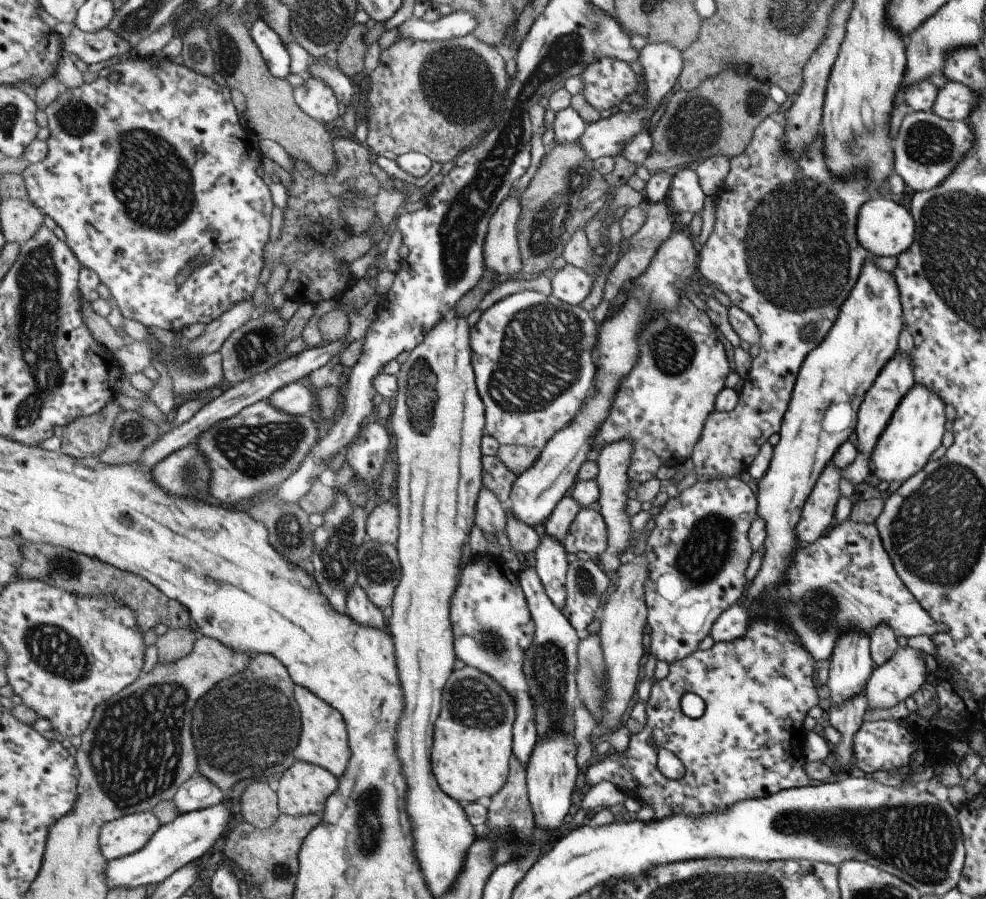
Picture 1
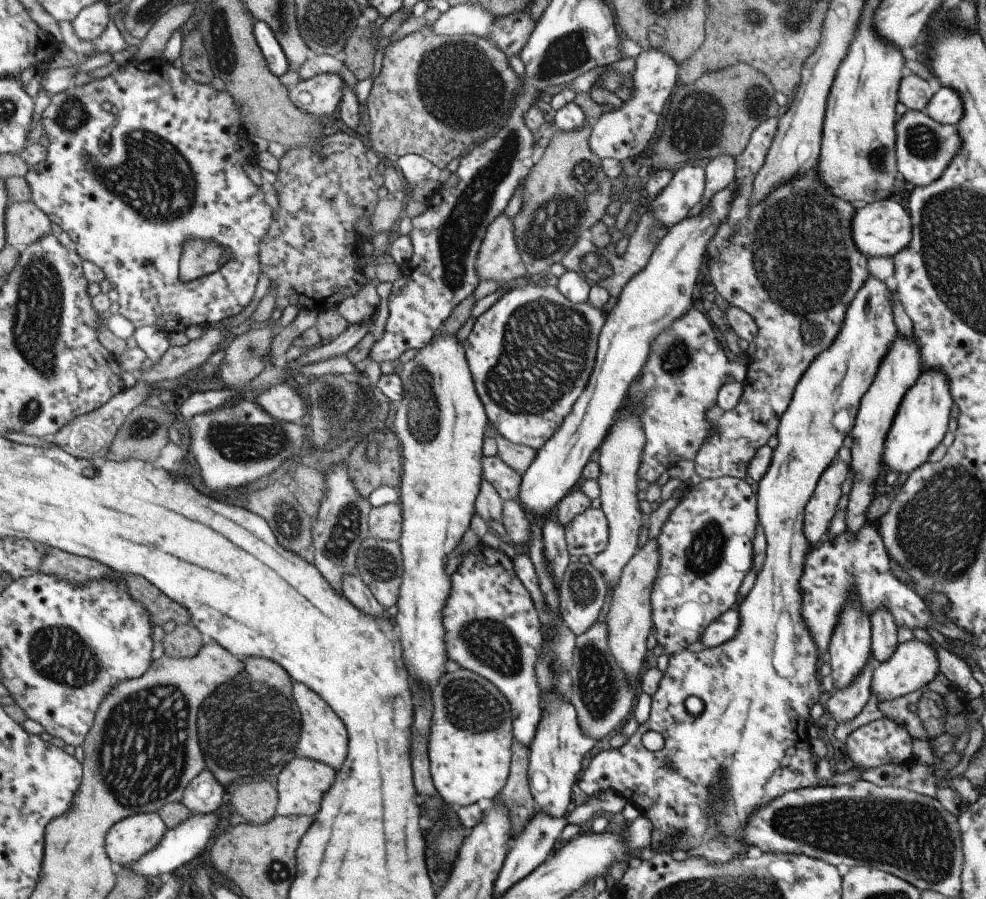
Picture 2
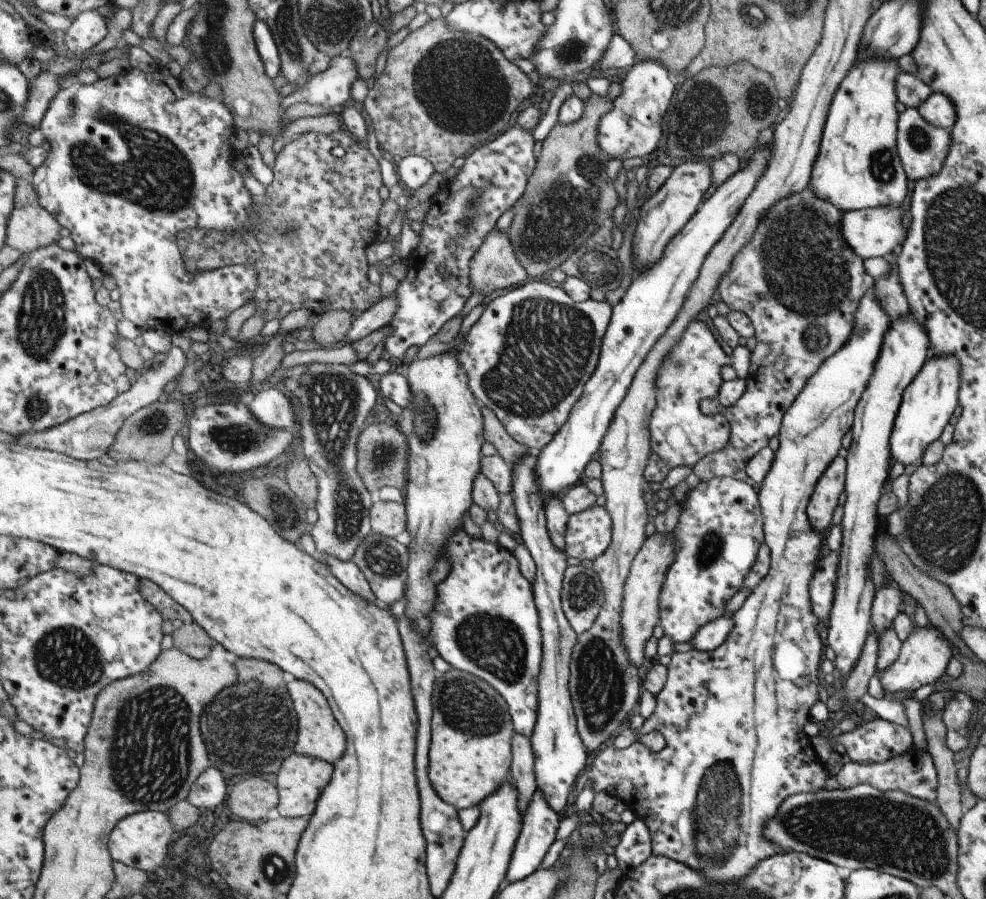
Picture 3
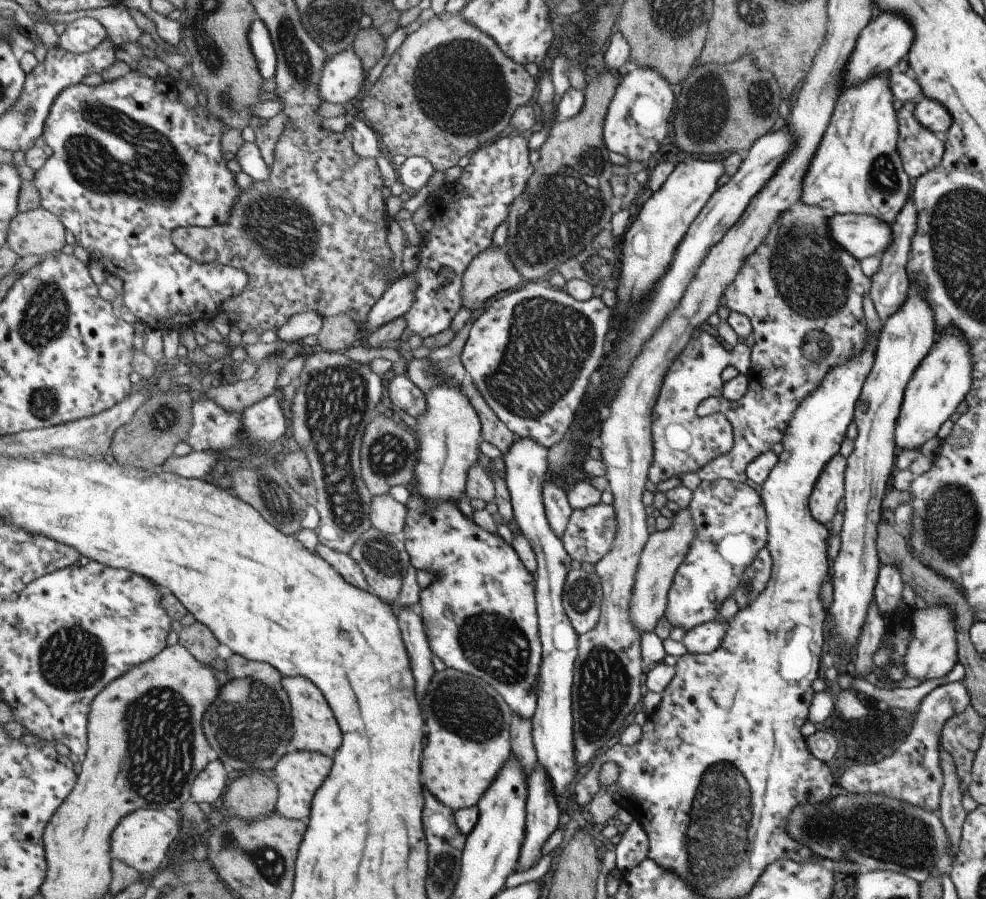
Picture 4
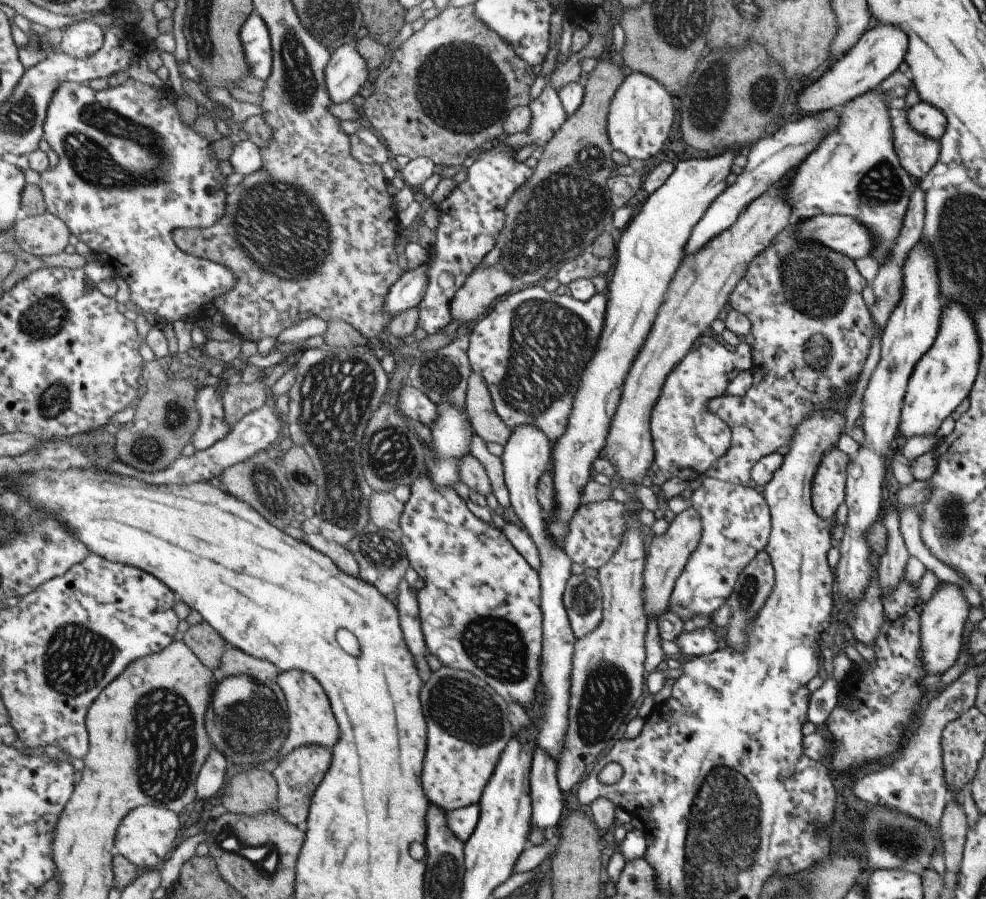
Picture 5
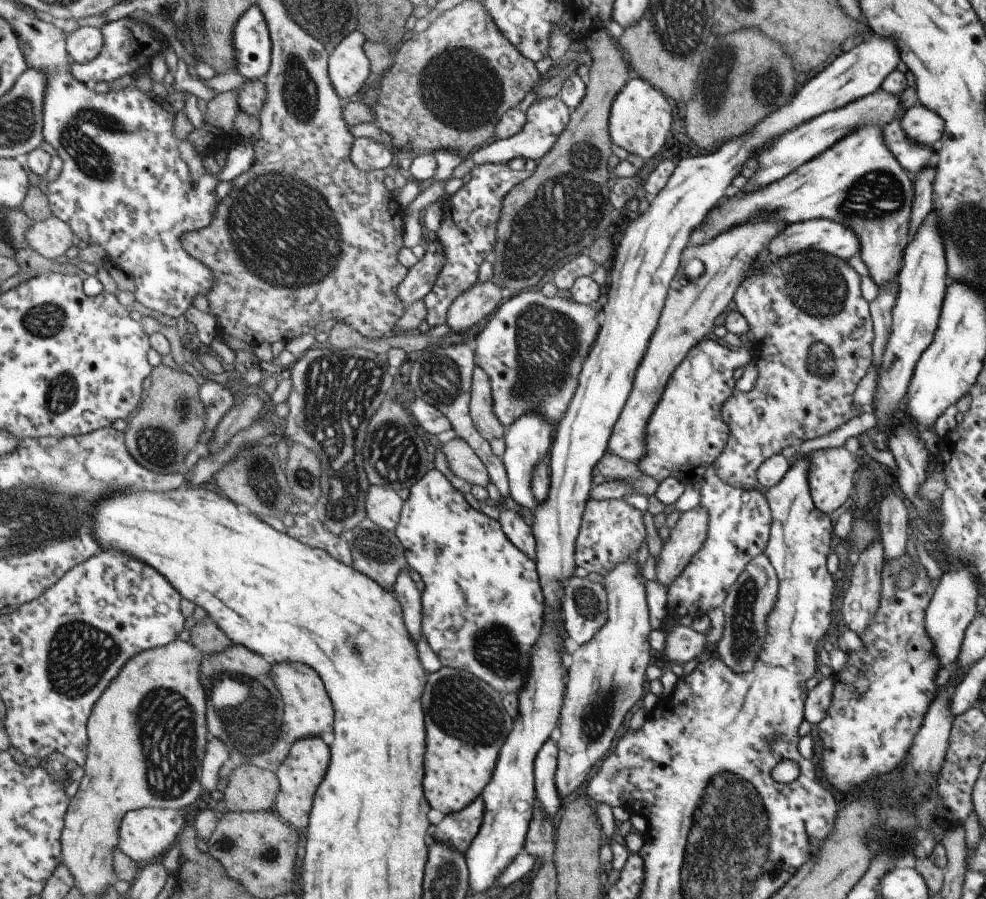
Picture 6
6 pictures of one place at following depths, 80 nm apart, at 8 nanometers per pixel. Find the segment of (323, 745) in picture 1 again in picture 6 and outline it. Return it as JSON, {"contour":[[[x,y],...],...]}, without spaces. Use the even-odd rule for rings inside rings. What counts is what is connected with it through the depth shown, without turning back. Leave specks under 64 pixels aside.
{"contour":[[[285,662],[285,664],[275,664],[271,670],[271,678],[275,680],[275,684],[279,688],[279,692],[283,694],[283,702],[286,703],[284,714],[284,726],[280,740],[263,754],[253,756],[243,756],[235,749],[230,750],[229,764],[219,768],[219,778],[228,777],[233,770],[241,764],[255,764],[263,770],[274,771],[278,768],[290,754],[290,748],[305,738],[319,737],[325,732],[333,732],[333,722],[335,722],[335,712],[333,712],[333,702],[325,690],[325,684],[321,680],[321,676],[317,674],[317,670],[311,670],[311,666],[307,664],[299,664],[299,662]]]}

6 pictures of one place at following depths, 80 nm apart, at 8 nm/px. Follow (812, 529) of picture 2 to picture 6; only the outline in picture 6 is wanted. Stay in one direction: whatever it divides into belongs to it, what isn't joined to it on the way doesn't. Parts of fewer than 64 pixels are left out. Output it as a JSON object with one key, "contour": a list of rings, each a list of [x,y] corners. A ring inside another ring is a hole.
{"contour":[[[843,446],[815,450],[808,456],[807,484],[813,506],[821,514],[827,515],[850,497],[853,474],[859,461]]]}

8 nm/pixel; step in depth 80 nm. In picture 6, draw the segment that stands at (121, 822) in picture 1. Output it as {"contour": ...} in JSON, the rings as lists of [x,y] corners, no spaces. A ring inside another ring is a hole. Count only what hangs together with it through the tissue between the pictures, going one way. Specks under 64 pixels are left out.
{"contour":[[[154,807],[134,809],[122,821],[118,848],[141,865],[143,865],[143,860],[149,860],[149,864],[151,864],[151,860],[155,860],[155,856],[161,856],[165,850],[169,851],[175,838],[180,836],[179,832],[185,824],[183,814],[184,812],[179,810]]]}

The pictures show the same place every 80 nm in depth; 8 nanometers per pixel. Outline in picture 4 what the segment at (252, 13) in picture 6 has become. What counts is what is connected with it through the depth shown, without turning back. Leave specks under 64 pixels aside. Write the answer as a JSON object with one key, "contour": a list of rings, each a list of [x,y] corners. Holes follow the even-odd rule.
{"contour":[[[256,18],[251,26],[250,36],[251,50],[255,59],[259,62],[259,70],[263,78],[275,78],[278,73],[278,52],[275,51],[274,39],[271,37],[270,28],[259,18]]]}

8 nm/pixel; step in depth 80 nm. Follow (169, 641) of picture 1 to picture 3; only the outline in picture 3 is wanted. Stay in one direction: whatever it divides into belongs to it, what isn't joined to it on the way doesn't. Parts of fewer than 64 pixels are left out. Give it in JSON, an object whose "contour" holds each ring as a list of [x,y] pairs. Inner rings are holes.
{"contour":[[[190,623],[174,631],[172,638],[172,648],[179,648],[185,654],[198,660],[207,658],[216,644],[213,638],[198,623]]]}

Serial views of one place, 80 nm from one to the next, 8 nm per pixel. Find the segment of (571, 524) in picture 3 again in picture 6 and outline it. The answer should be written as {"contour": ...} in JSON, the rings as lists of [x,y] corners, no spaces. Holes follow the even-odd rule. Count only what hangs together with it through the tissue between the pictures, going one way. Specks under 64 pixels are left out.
{"contour":[[[622,499],[588,501],[577,538],[576,566],[582,567],[587,573],[598,573],[604,578],[611,566],[623,562],[623,558],[627,558],[627,554],[631,552],[636,552],[645,540],[645,526],[641,516],[643,514],[639,510]]]}

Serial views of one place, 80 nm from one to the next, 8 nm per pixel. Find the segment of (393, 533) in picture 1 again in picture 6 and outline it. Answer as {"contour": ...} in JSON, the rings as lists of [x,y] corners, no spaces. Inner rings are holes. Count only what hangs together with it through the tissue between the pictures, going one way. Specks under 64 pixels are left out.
{"contour":[[[377,485],[370,486],[367,494],[367,515],[376,526],[397,532],[403,508],[403,498],[395,490]]]}

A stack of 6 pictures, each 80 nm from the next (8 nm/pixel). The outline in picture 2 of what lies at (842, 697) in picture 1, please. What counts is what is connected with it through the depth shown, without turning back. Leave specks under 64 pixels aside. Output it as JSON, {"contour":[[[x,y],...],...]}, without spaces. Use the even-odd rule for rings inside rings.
{"contour":[[[851,601],[850,605],[843,605],[838,614],[828,648],[830,676],[834,690],[850,685],[851,680],[858,675],[870,654],[870,620],[867,613],[860,608],[859,601]]]}

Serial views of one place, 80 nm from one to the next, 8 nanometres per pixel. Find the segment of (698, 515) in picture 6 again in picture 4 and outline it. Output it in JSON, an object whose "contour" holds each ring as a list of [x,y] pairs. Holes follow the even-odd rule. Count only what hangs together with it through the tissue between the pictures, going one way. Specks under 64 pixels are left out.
{"contour":[[[687,507],[677,511],[672,519],[671,526],[667,530],[651,534],[646,543],[646,549],[642,551],[639,558],[637,577],[630,597],[630,620],[634,624],[635,630],[639,632],[639,636],[653,631],[657,620],[663,616],[663,610],[666,610],[667,590],[670,590],[675,570],[687,553],[687,546],[691,544],[691,538],[695,536],[693,534],[695,528],[691,526],[691,516],[689,516]]]}

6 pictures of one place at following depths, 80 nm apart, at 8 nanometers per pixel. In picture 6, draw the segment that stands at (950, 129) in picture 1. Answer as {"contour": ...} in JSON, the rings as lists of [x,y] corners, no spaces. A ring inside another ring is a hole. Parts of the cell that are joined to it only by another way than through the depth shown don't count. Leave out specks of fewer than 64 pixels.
{"contour":[[[895,118],[883,127],[883,140],[901,169],[911,174],[921,174],[925,166],[934,166],[938,160],[934,148],[915,144],[911,138],[907,138],[907,134],[901,130],[901,118]]]}

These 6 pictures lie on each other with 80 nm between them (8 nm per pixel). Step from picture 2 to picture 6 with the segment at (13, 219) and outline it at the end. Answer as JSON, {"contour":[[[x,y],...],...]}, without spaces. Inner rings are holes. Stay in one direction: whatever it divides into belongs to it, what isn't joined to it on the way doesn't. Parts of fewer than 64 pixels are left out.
{"contour":[[[55,215],[36,222],[25,234],[29,248],[47,259],[65,257],[65,252],[75,244],[73,230]]]}

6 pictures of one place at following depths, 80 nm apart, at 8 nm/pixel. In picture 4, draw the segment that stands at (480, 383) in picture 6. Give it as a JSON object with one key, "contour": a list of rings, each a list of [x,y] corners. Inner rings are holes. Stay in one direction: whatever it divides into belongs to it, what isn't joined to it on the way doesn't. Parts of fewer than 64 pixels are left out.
{"contour":[[[468,375],[463,380],[462,388],[482,419],[483,440],[497,447],[503,456],[509,454],[509,450],[513,448],[517,440],[515,434],[511,432],[507,424],[493,411],[493,408],[487,404],[483,394],[475,388],[471,376]]]}

